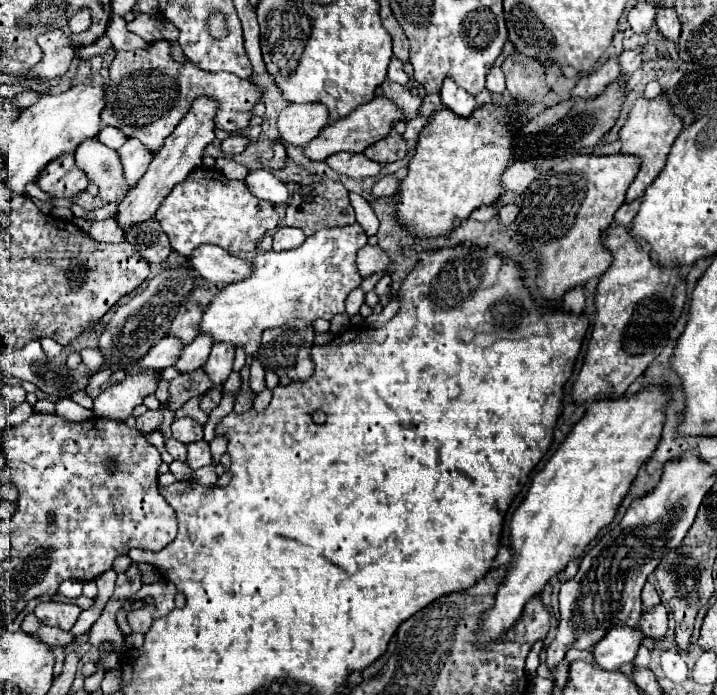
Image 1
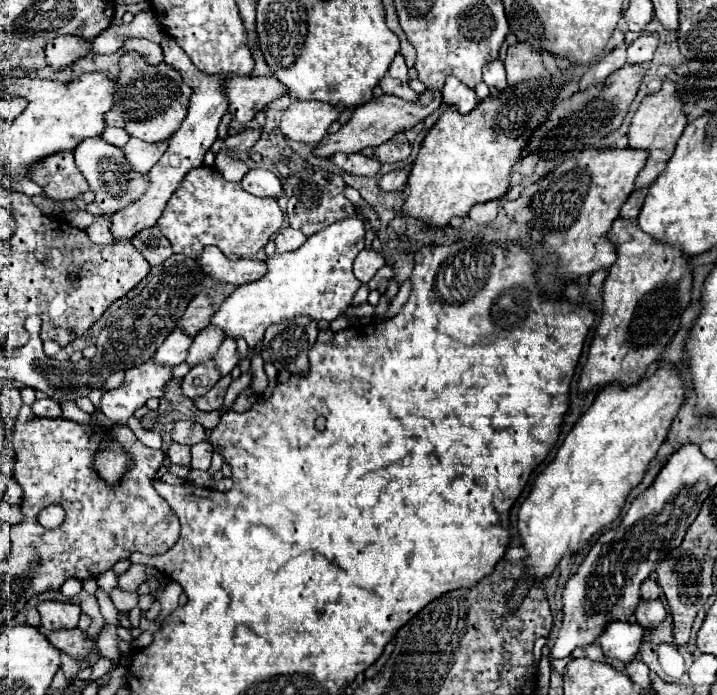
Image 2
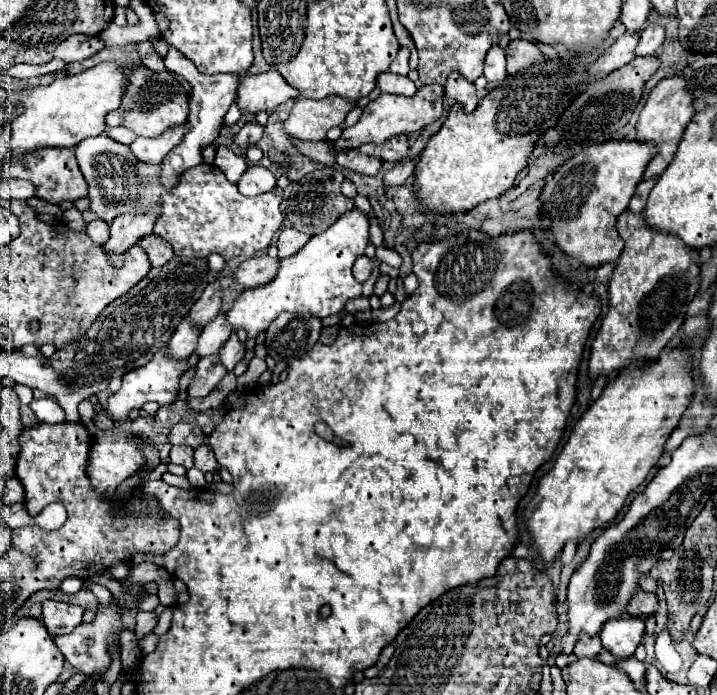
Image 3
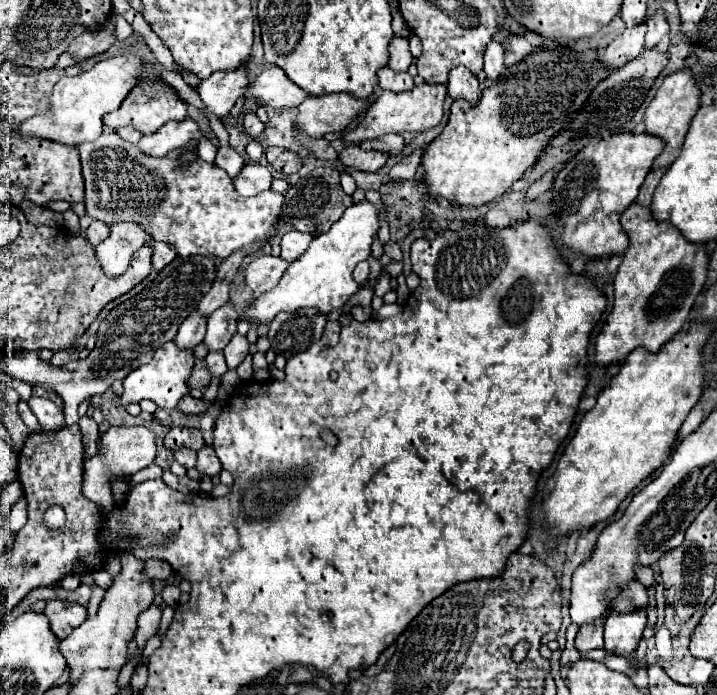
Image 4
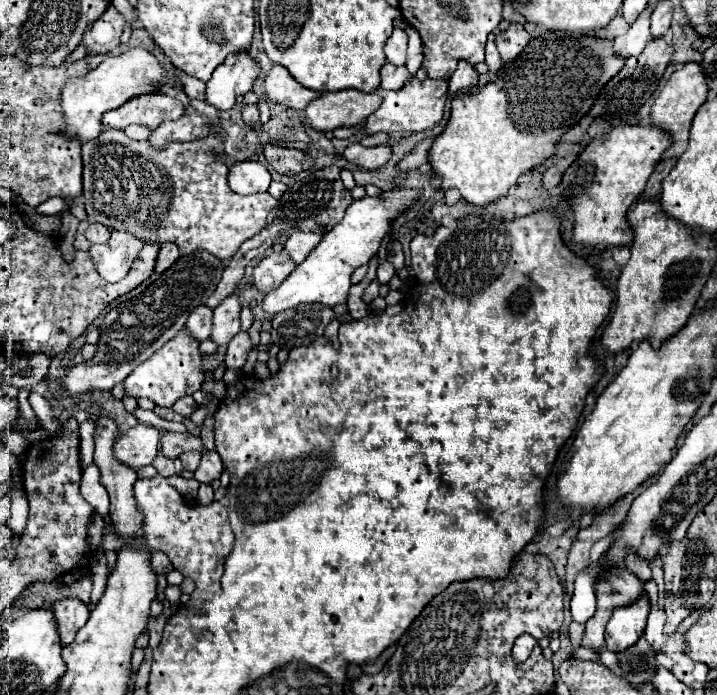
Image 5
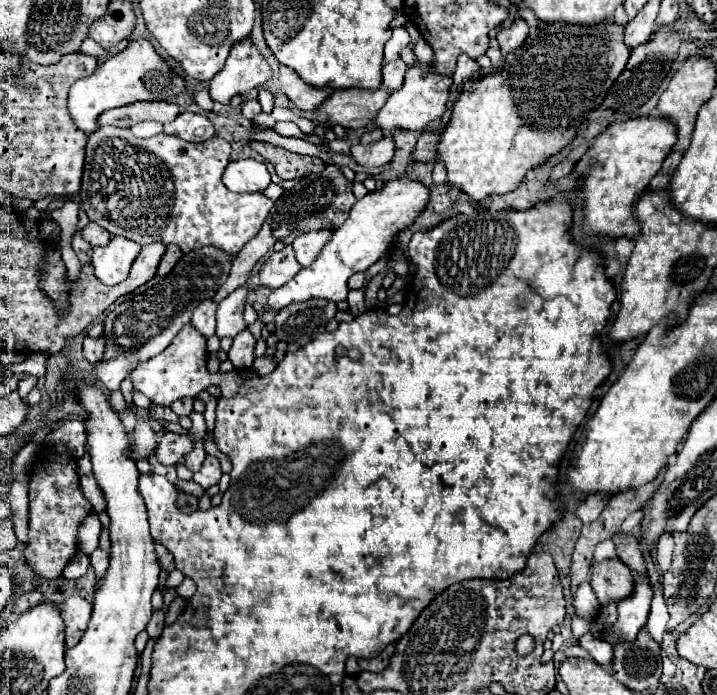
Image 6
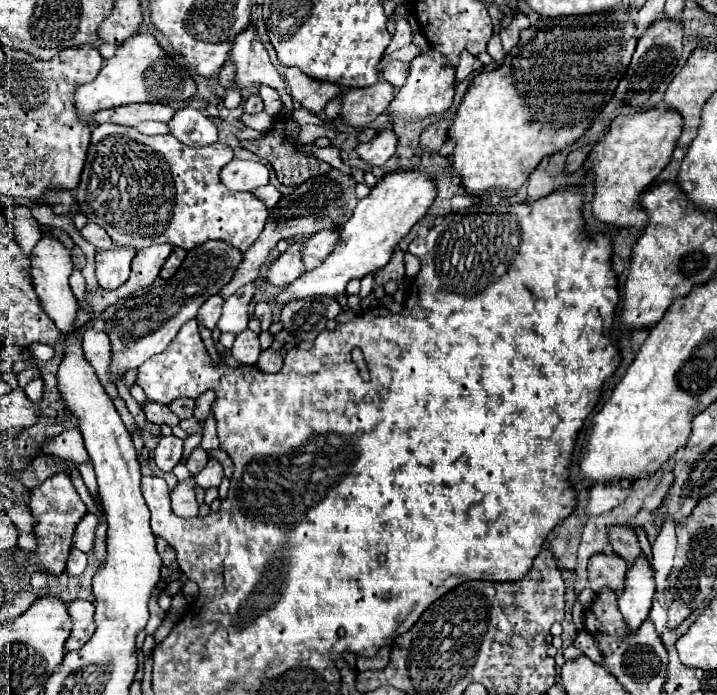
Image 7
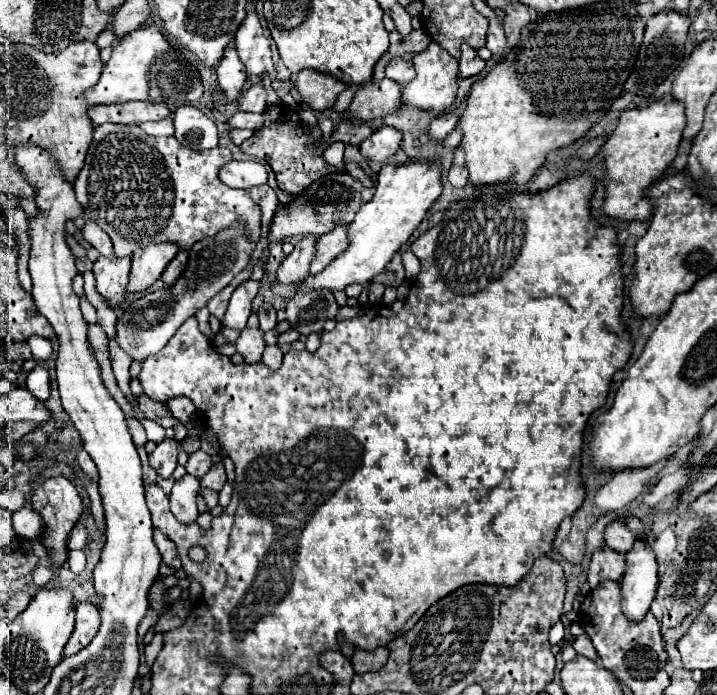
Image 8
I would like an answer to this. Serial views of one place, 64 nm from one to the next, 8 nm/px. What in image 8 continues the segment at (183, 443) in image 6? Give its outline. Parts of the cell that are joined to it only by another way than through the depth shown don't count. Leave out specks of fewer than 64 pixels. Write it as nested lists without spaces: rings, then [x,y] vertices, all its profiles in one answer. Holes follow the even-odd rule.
[[[166,438],[160,444],[156,444],[154,452],[150,454],[150,466],[162,476],[168,478],[172,476],[174,468],[178,466],[178,448],[180,442],[174,438]]]

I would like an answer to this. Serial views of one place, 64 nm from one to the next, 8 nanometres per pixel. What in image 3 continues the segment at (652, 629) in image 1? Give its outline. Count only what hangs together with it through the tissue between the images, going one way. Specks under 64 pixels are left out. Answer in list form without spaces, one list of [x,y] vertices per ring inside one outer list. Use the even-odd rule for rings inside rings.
[[[636,590],[636,596],[632,598],[632,604],[628,604],[628,614],[636,618],[648,618],[658,612],[658,598],[648,592]]]

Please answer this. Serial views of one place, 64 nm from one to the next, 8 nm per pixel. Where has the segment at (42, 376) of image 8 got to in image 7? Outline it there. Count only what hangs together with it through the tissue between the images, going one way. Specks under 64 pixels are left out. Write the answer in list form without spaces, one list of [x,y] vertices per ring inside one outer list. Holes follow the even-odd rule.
[[[38,378],[38,380],[30,382],[30,384],[24,388],[24,392],[26,392],[26,396],[28,396],[30,402],[40,402],[42,392],[44,392],[44,384],[42,384],[42,380]]]

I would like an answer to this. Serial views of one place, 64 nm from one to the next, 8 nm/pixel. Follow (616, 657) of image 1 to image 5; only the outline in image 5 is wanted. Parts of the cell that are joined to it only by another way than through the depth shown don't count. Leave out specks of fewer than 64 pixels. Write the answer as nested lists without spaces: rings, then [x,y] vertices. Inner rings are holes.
[[[646,598],[632,608],[622,608],[620,612],[614,612],[606,624],[606,646],[612,652],[624,652],[632,644],[636,644],[644,632],[648,612],[650,604]]]

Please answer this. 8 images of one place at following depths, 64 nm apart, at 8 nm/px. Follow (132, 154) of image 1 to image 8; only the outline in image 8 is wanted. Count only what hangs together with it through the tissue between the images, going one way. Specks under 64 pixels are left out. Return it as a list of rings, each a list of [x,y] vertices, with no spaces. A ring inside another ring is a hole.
[[[180,106],[174,112],[174,138],[194,150],[208,150],[218,146],[214,120],[194,106]]]

